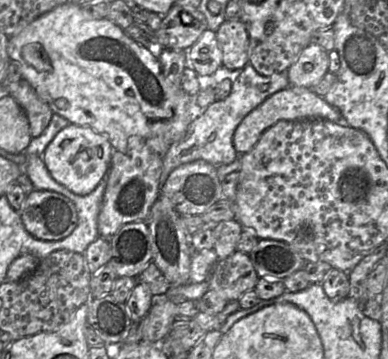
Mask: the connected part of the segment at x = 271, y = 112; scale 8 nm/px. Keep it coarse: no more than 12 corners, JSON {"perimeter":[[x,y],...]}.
{"perimeter":[[288,87],[245,116],[233,135],[248,153],[281,120],[343,122],[313,90]]}

